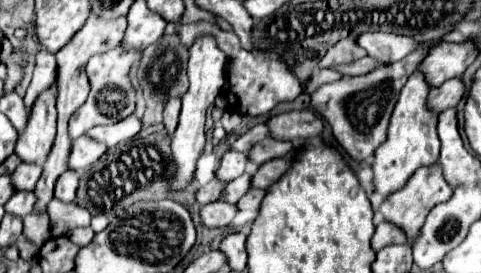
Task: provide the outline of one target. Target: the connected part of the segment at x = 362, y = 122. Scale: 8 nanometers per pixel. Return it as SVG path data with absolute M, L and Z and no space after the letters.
M438 41L422 45L422 47L414 49L412 53L408 53L402 61L382 65L368 75L344 77L340 81L326 83L312 95L314 111L330 123L334 139L344 149L344 153L348 153L354 161L372 161L376 149L386 141L388 121L390 121L392 109L398 101L400 89L408 81L410 73L414 73L418 69L418 65L424 61L430 47L436 43Z

